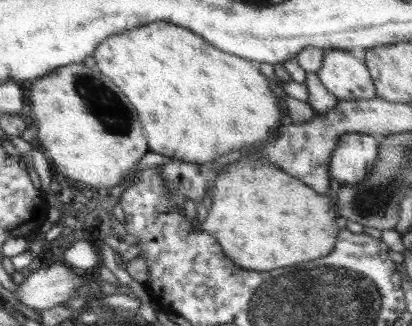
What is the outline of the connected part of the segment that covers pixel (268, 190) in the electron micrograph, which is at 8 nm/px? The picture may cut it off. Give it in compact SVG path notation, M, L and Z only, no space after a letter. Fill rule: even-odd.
M244 151L238 161L218 175L213 190L212 205L208 216L201 223L201 230L216 237L225 256L244 269L272 271L295 266L328 255L336 245L339 228L335 223L332 198L318 194L307 183L272 163L252 161Z

